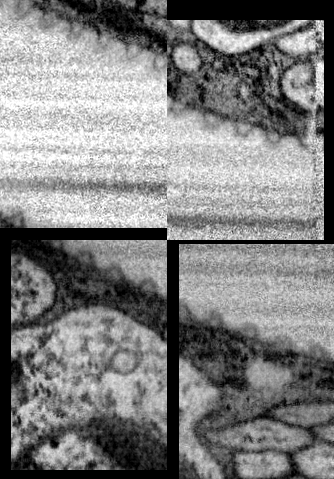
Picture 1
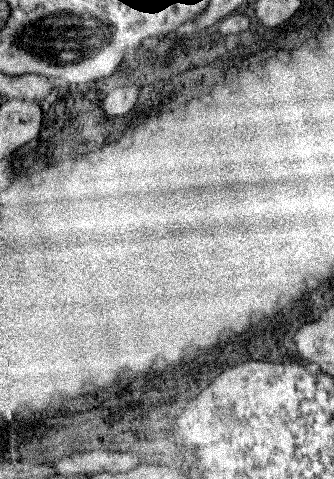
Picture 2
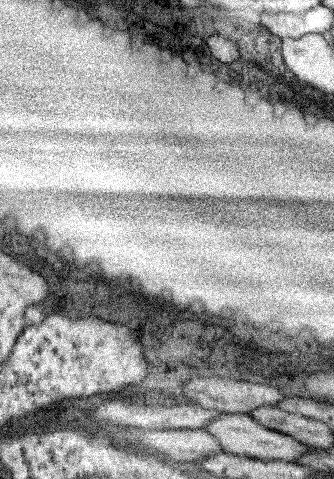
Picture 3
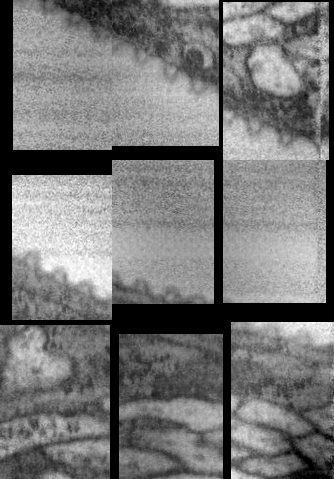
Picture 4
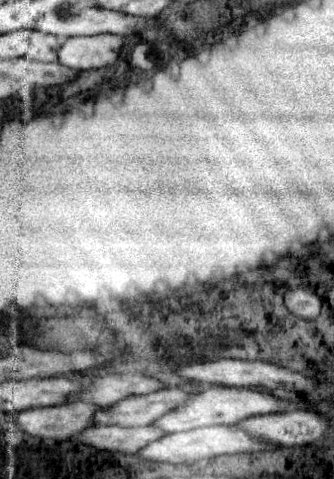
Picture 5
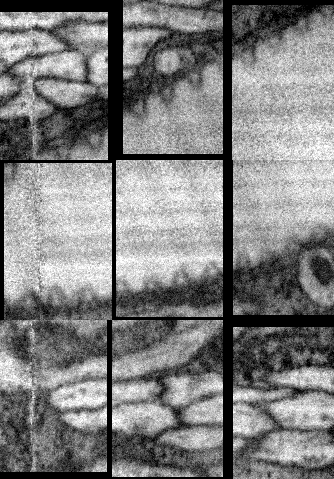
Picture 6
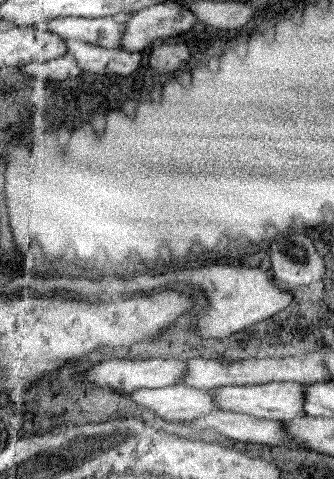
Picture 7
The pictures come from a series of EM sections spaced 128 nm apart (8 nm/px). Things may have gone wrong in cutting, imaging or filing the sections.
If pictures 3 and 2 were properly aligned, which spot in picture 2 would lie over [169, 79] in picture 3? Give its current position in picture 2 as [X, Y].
[172, 137]

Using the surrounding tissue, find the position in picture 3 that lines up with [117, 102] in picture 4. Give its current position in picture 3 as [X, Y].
[142, 108]

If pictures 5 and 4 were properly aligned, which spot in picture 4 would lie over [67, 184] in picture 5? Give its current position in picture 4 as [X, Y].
[272, 194]

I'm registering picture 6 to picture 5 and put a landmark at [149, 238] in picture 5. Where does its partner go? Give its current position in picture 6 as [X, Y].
[170, 237]

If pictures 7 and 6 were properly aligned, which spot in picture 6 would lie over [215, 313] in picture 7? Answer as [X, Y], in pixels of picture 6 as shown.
[237, 335]

